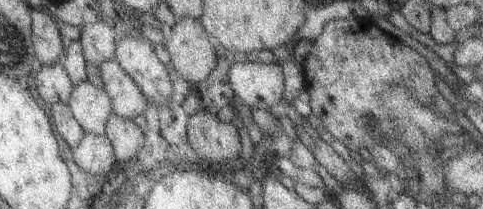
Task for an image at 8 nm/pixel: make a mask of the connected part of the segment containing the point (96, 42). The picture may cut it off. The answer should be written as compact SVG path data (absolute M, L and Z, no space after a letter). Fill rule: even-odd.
M99 18L94 23L82 24L80 28L78 43L86 64L99 66L103 61L113 58L116 39L110 23Z

